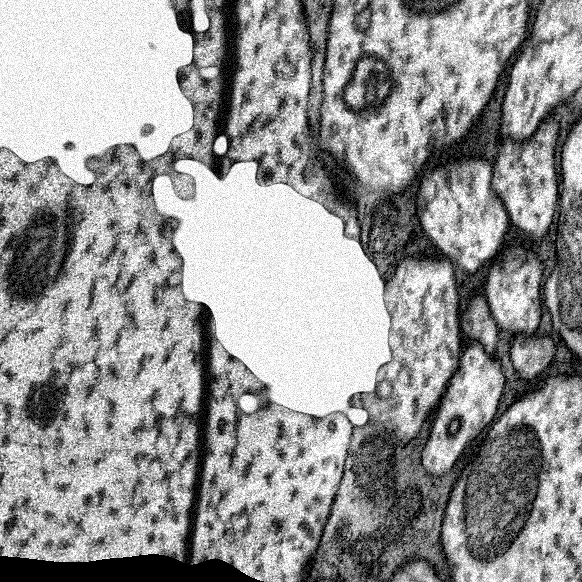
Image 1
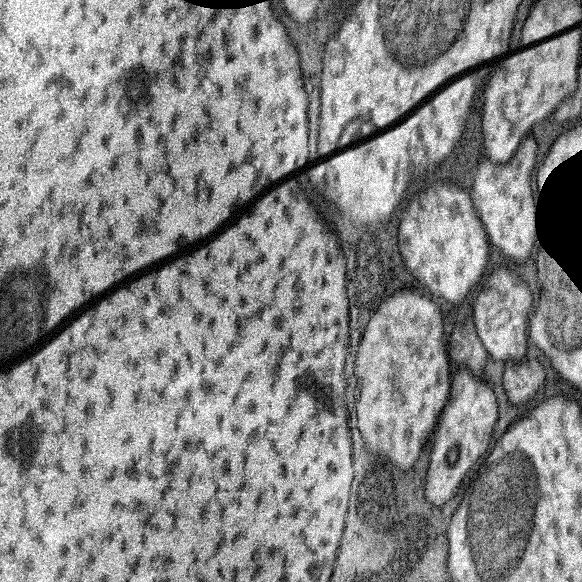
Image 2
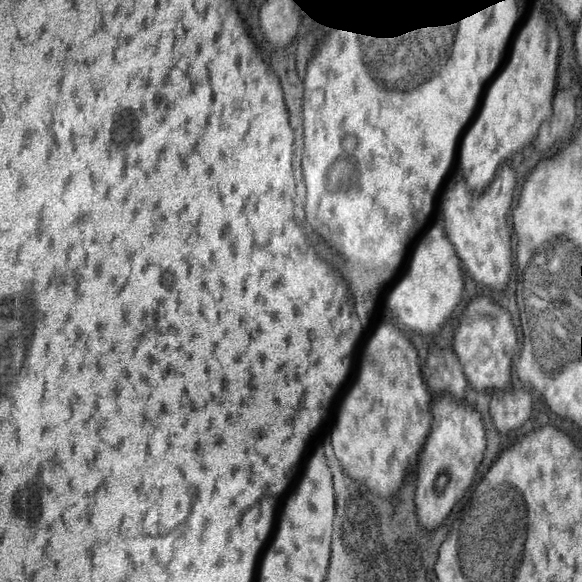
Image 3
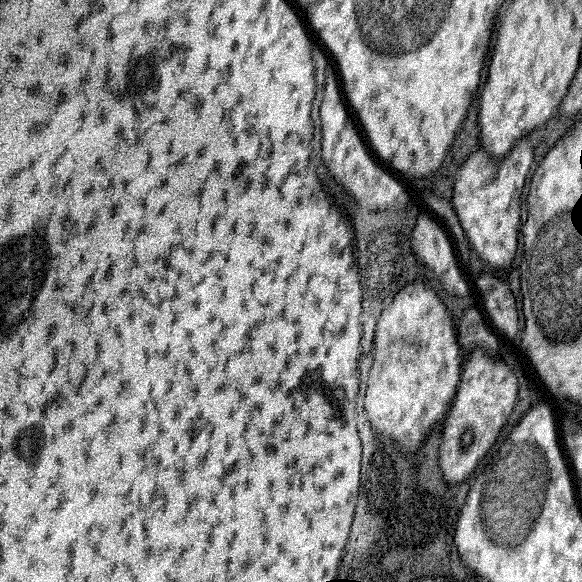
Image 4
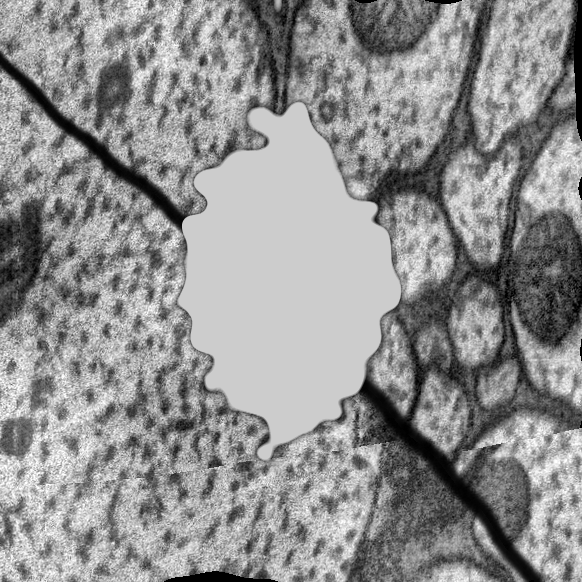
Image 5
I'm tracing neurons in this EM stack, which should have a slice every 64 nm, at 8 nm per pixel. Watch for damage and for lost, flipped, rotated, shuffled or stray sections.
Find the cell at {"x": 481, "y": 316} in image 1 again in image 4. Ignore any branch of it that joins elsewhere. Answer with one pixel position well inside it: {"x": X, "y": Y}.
{"x": 478, "y": 330}

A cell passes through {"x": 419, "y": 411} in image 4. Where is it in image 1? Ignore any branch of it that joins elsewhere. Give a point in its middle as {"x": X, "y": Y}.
{"x": 413, "y": 330}

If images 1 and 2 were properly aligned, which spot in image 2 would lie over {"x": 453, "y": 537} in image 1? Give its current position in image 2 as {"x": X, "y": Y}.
{"x": 459, "y": 572}

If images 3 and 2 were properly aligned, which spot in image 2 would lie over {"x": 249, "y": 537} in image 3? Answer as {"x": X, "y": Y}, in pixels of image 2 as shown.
{"x": 233, "y": 482}

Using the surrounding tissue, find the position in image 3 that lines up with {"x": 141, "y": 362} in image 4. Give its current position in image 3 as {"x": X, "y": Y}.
{"x": 137, "y": 413}

